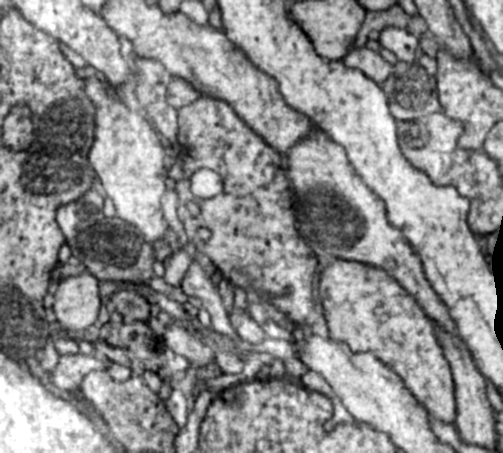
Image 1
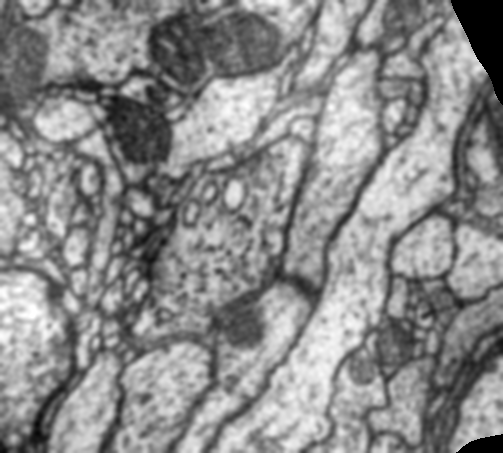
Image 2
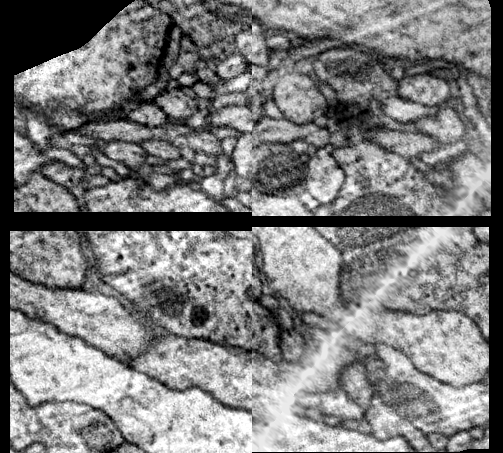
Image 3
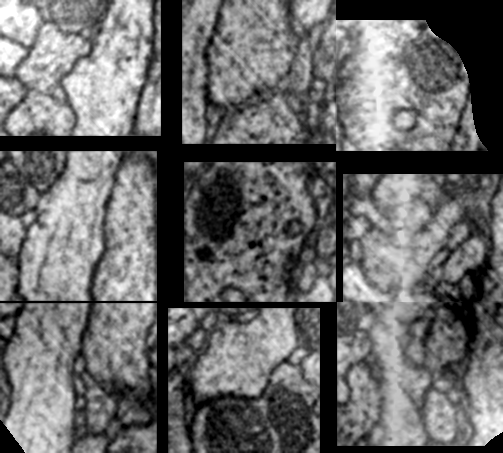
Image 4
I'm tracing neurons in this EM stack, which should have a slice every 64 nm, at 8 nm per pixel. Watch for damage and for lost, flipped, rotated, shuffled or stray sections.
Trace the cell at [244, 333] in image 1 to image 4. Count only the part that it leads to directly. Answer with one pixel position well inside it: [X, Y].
[334, 118]

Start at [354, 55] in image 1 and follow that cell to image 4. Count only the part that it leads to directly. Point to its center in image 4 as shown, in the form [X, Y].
[11, 231]

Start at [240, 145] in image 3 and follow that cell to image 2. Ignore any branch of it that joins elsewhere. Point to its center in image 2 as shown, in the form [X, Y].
[142, 205]

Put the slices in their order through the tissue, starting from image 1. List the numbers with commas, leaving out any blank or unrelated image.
1, 2, 3, 4

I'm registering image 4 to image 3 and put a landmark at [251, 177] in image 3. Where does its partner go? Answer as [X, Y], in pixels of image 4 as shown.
[331, 279]

